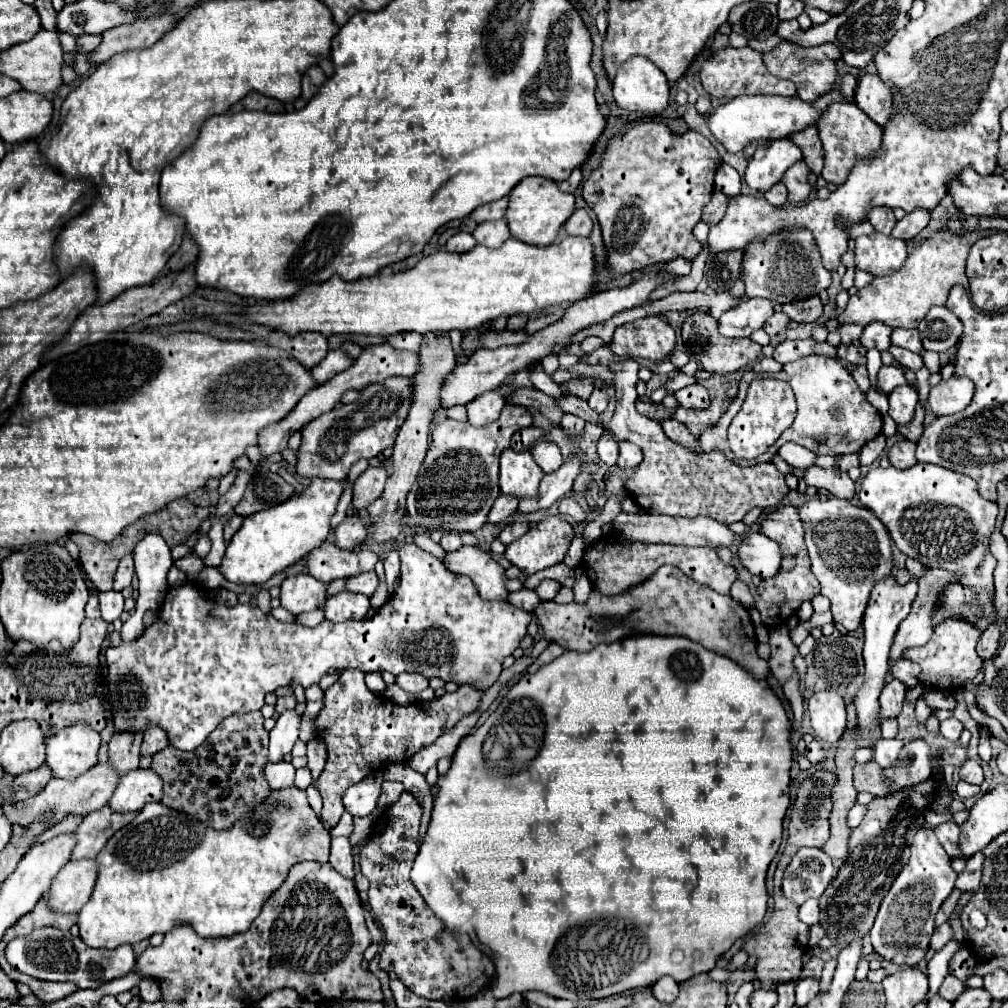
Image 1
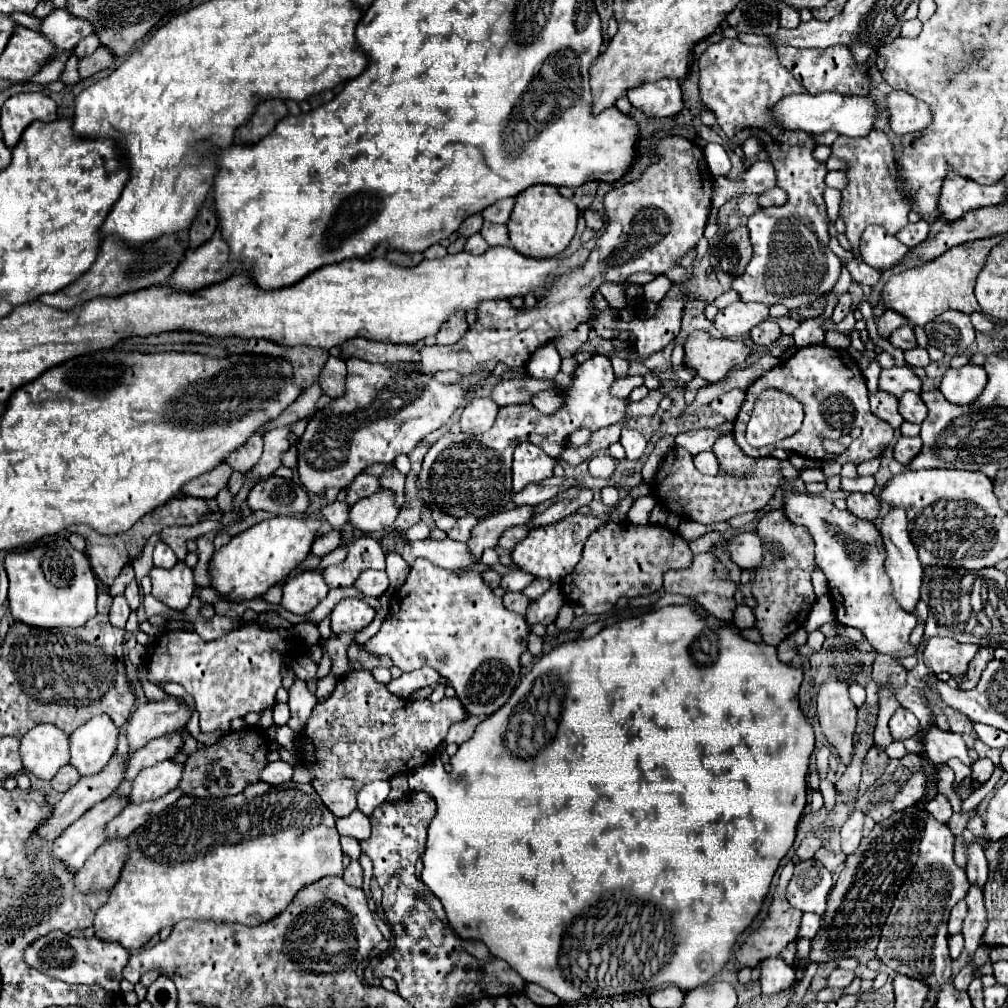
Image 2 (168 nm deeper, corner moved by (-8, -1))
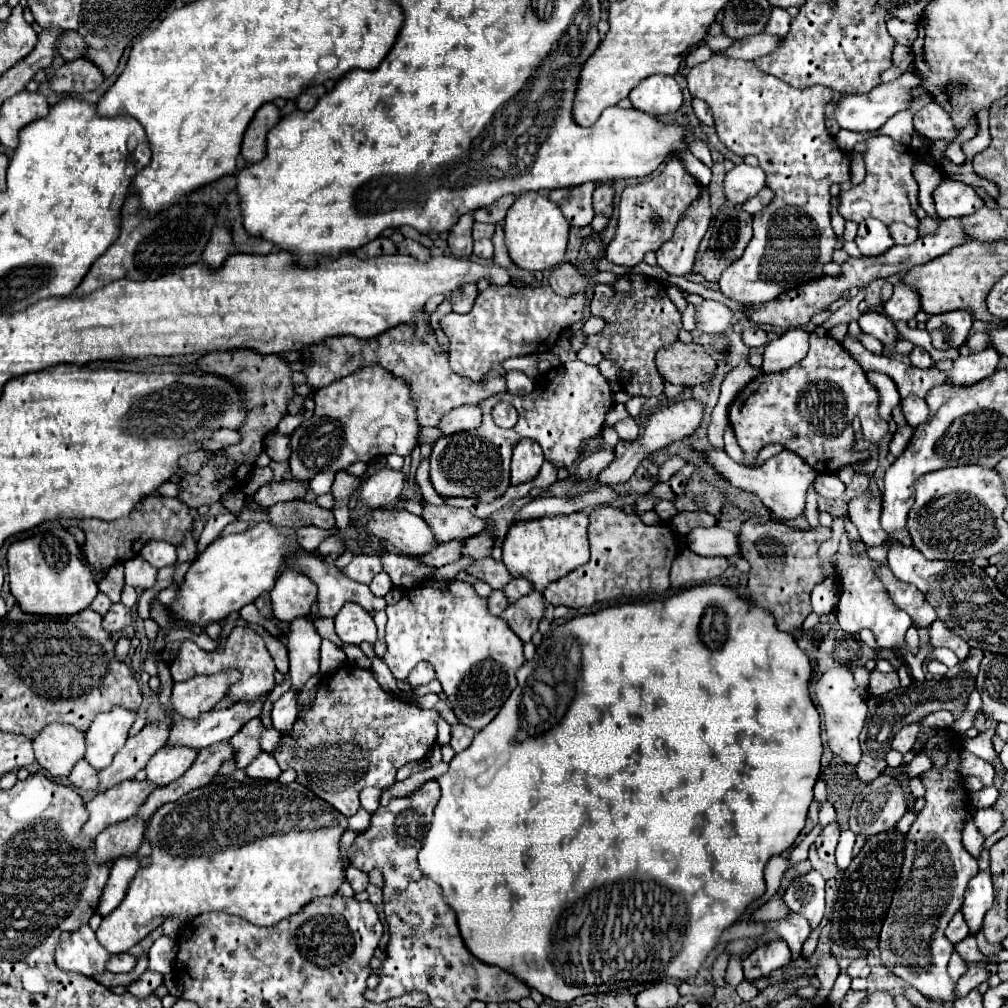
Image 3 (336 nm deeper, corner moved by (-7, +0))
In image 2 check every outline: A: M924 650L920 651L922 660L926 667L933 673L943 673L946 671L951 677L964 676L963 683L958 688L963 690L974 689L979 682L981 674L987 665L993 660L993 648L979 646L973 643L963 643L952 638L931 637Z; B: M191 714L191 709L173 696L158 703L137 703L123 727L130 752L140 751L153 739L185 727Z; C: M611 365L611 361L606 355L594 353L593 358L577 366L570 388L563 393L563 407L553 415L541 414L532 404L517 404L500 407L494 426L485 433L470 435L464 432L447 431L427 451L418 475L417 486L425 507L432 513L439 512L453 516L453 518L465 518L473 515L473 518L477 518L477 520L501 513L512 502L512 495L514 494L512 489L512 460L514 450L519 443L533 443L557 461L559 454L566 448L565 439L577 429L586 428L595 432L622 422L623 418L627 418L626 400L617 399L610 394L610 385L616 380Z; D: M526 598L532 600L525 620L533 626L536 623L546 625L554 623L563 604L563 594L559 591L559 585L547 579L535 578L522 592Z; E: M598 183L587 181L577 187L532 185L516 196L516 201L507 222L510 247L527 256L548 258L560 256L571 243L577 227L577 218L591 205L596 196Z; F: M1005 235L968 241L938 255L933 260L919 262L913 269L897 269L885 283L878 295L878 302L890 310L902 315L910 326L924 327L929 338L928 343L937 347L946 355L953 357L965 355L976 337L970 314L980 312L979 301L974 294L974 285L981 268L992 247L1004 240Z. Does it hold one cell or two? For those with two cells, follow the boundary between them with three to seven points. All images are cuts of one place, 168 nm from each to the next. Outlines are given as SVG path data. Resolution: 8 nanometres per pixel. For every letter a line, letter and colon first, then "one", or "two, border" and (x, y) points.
A: two, border (980, 646), (969, 661), (964, 676)
B: one
C: one
D: two, border (554, 584), (538, 598), (532, 600)
E: two, border (559, 188), (558, 190), (581, 212)
F: two, border (969, 314), (960, 310), (944, 310), (935, 318), (929, 320), (924, 326)

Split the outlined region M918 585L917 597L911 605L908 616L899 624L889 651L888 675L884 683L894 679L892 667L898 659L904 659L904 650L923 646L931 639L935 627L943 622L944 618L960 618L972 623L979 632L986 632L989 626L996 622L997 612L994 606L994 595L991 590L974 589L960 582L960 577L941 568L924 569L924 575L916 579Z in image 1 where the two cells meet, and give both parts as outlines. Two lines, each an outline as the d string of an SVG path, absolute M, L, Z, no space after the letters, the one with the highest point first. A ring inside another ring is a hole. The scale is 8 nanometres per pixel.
M927 568L924 569L924 575L922 575L920 579L916 579L916 581L918 585L917 597L915 597L915 601L913 601L913 605L911 605L911 610L909 611L908 616L903 622L901 622L901 624L899 624L897 633L895 633L892 649L889 651L888 675L885 678L884 683L888 683L894 679L894 676L892 676L892 667L894 663L897 663L898 659L904 659L904 650L923 646L929 639L931 639L934 633L931 617L935 608L938 606L938 600L940 600L942 590L946 585L949 585L949 582L960 581L960 577L945 569Z
M960 581L949 582L942 590L938 606L932 613L933 628L944 618L960 618L972 623L979 632L986 632L996 622L997 612L991 590L974 589Z

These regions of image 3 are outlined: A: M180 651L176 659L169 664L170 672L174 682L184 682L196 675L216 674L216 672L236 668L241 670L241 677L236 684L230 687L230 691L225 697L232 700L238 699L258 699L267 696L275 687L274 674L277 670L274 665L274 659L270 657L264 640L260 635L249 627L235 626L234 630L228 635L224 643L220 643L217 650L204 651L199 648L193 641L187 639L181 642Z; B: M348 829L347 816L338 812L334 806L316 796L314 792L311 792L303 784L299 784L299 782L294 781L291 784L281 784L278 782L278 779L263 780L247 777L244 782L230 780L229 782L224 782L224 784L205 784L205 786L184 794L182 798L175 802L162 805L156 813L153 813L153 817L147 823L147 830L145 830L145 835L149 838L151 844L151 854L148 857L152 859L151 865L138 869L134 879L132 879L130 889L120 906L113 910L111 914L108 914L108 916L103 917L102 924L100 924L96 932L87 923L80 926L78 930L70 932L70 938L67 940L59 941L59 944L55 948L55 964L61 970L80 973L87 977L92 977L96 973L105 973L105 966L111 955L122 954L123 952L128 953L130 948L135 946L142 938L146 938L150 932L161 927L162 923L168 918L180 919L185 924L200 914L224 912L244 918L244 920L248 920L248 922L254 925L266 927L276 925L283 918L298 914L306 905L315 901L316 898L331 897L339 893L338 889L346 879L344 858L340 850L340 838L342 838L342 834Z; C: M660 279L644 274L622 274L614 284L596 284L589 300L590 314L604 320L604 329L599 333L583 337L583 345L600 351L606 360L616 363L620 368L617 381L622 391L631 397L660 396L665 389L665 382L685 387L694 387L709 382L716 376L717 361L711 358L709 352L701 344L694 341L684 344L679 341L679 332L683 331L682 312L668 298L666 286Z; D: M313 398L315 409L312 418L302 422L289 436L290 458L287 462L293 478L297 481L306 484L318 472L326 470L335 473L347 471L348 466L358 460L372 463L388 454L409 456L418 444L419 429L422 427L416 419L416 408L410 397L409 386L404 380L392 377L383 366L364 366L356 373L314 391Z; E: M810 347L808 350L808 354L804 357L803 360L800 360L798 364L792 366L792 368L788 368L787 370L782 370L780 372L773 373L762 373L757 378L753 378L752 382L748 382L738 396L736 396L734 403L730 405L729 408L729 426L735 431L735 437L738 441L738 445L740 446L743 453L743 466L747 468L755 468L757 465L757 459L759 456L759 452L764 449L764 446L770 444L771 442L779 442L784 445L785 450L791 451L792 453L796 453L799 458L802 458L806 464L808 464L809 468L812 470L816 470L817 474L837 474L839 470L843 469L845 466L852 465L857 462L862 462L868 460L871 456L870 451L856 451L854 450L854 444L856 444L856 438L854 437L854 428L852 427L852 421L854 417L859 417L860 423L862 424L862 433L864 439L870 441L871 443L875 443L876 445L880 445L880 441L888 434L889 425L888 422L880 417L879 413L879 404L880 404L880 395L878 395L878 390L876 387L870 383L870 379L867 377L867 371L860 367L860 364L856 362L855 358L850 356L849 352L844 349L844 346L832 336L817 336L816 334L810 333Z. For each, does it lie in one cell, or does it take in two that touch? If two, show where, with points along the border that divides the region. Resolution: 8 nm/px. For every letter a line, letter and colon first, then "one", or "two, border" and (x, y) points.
A: one
B: two, border (95, 932), (96, 939), (110, 955)
C: two, border (678, 341), (666, 347), (661, 347), (654, 354), (655, 368), (665, 381)
D: one
E: one

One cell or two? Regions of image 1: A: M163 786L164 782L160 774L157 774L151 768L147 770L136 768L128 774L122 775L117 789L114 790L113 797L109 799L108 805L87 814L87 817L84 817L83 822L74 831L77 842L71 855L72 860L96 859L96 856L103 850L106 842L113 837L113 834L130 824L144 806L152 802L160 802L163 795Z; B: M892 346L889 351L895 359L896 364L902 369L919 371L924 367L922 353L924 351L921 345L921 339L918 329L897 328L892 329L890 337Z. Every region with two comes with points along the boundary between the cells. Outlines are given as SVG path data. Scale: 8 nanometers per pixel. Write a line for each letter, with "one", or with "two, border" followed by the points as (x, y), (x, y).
A: two, border (107, 805), (115, 811), (139, 811)
B: two, border (892, 345), (898, 345), (920, 354)

